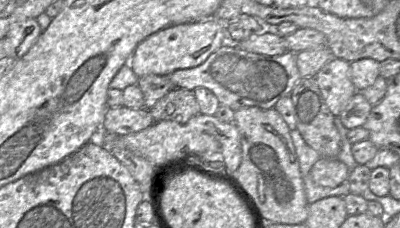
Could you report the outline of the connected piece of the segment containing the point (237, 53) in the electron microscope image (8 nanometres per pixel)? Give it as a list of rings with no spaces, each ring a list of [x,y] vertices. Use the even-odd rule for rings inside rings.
[[[227,42],[202,64],[175,70],[167,76],[175,88],[193,91],[203,87],[210,90],[220,105],[227,106],[233,111],[244,107],[271,109],[282,97],[290,95],[295,84],[301,79],[295,54],[287,51],[282,55],[267,56],[245,51],[237,44]]]

